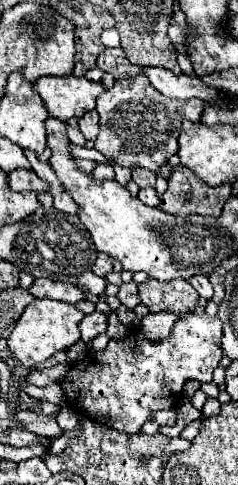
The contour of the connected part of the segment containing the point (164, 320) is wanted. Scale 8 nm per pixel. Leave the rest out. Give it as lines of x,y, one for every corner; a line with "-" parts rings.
159,312
159,314
147,314
141,324
139,330
145,334
147,340
163,340
169,336
169,330
173,330
177,316
171,312

